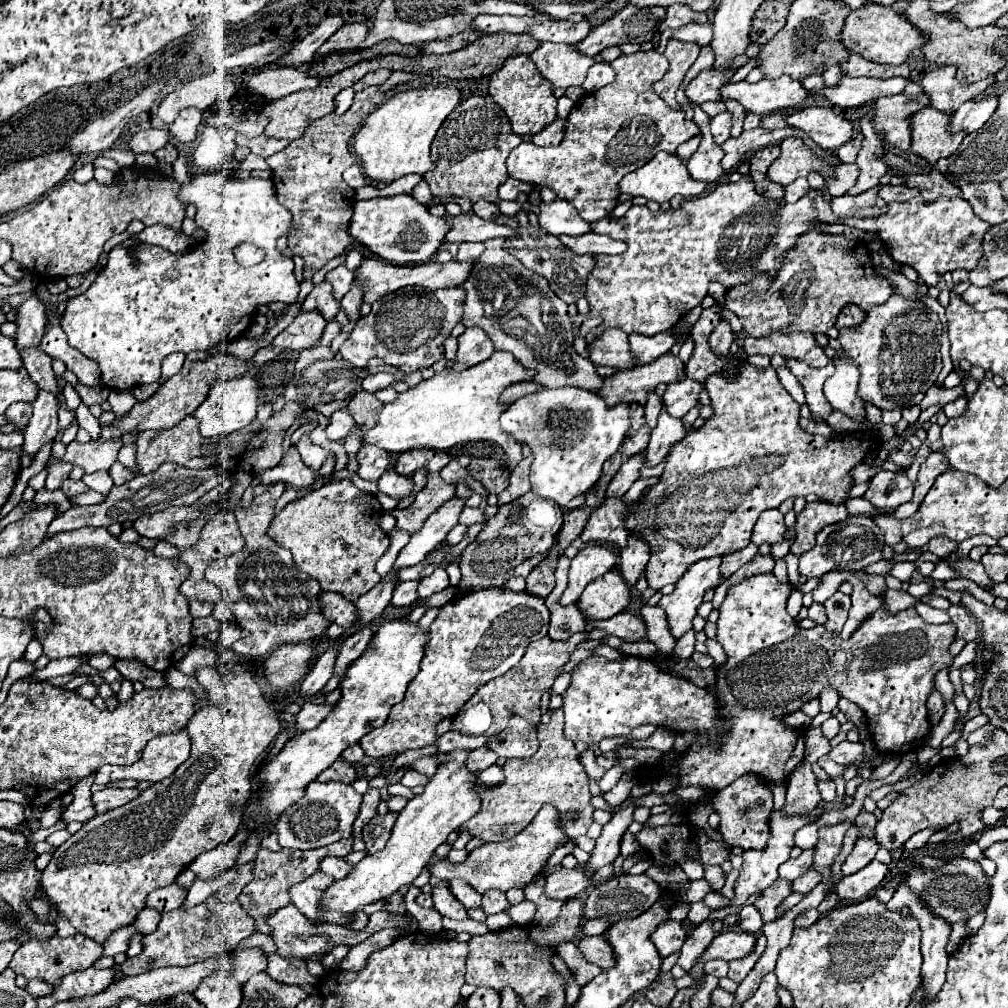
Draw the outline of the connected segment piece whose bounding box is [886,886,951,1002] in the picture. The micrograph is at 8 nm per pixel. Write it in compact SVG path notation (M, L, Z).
M901 886L901 888L893 894L893 898L886 903L886 907L888 910L897 912L900 912L904 907L909 908L909 910L911 910L911 916L917 918L917 922L919 922L919 928L921 928L921 934L923 934L923 936L921 936L921 954L923 954L921 978L923 978L923 992L925 992L925 1002L927 1002L927 1000L933 998L933 996L943 988L943 984L945 984L945 970L947 970L945 944L947 944L947 940L949 940L951 926L949 926L945 920L933 916L933 914L923 906L923 902L919 902L917 896L913 896L913 892L909 892L909 888L905 888L905 886Z

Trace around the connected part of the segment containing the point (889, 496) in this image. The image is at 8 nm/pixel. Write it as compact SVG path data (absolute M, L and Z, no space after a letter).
M879 470L871 482L869 482L869 488L865 492L865 498L879 510L895 510L897 506L909 502L913 498L913 482L907 478L907 470L897 470L897 472L891 472L891 470Z

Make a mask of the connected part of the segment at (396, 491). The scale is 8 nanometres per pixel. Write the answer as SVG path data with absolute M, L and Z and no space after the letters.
M395 470L385 472L385 476L381 476L377 480L379 492L391 496L391 498L411 498L413 496L413 480L405 478L401 474L397 474Z

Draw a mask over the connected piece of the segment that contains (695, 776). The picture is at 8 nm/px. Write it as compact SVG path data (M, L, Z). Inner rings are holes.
M757 574L729 588L717 620L717 640L727 654L727 662L715 666L717 678L711 688L699 688L685 678L673 676L661 668L659 662L631 654L623 654L617 660L589 656L587 660L579 662L579 666L571 672L571 684L563 694L565 736L569 736L573 742L581 740L587 744L597 744L599 740L613 736L629 738L631 730L641 724L665 726L673 732L693 732L693 746L689 746L683 754L665 754L659 766L647 772L653 778L673 778L677 782L675 790L699 786L715 792L743 774L757 774L771 790L777 784L787 786L787 778L791 776L793 768L805 760L805 732L799 728L789 728L783 724L783 718L801 710L805 702L819 698L825 688L835 686L841 698L855 702L867 714L867 726L879 752L904 755L909 750L921 748L929 732L925 702L935 686L935 672L949 666L945 642L953 642L955 626L927 624L915 612L915 608L891 614L883 604L861 622L849 640L843 640L839 632L831 632L827 626L815 626L811 630L795 626L793 618L785 610L789 592L789 582L779 582L773 574ZM701 730L709 734L707 740L703 740Z

